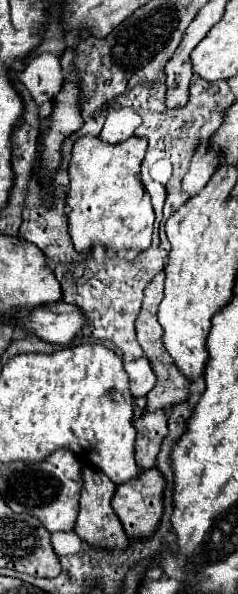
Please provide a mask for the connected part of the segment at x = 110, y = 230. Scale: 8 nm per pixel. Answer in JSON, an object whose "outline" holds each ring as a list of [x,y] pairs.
{"outline":[[[80,136],[72,146],[68,164],[70,186],[66,192],[68,232],[78,252],[102,244],[114,252],[134,248],[138,252],[150,246],[154,210],[150,196],[140,180],[140,166],[146,154],[146,138],[128,138],[120,144],[106,144],[96,136]]]}

